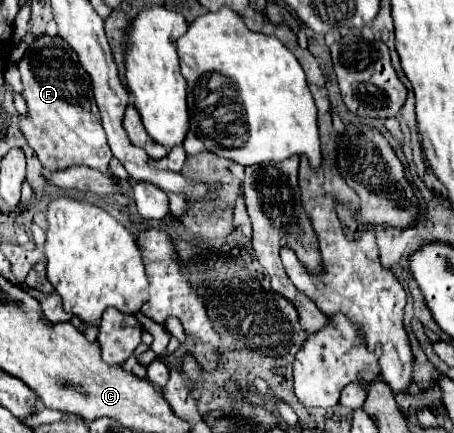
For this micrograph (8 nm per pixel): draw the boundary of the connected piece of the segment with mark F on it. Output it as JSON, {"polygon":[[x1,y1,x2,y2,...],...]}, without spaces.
{"polygon":[[44,35,24,53,18,67,24,83,22,95,30,109,28,117,20,117,20,129,28,145,36,151,42,167,52,173,74,165,86,165,110,173,108,161,112,159,112,151,106,143,90,77,86,77,86,71,78,65,74,49,58,35]]}

